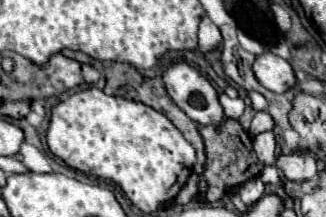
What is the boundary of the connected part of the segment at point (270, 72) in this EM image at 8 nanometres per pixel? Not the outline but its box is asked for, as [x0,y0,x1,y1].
[252,51,296,93]

